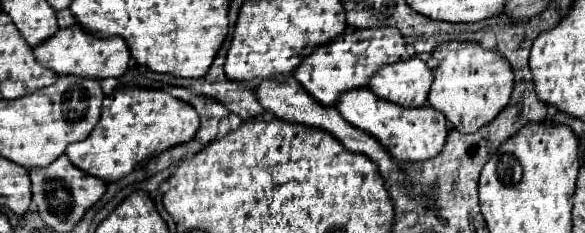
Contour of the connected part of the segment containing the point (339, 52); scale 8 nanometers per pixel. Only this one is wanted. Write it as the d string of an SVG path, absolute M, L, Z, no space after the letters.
M380 26L380 28L346 28L344 34L340 34L336 40L326 42L322 46L316 46L312 54L308 54L298 68L294 70L296 80L310 92L310 96L316 96L320 104L336 104L338 96L348 88L360 88L368 84L368 78L376 68L400 60L408 60L410 54L406 50L406 42L400 36L398 28L392 26Z

